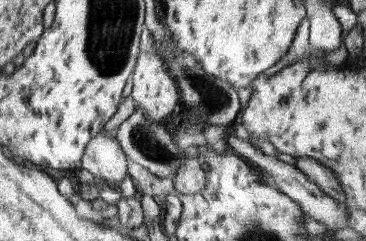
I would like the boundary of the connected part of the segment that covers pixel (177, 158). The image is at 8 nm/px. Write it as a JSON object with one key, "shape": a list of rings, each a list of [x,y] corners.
{"shape":[[[135,105],[135,110],[128,119],[126,119],[114,133],[115,138],[119,141],[122,151],[142,167],[146,167],[150,173],[158,177],[167,177],[174,180],[177,169],[185,164],[188,157],[191,157],[191,150],[183,150],[172,138],[170,131],[166,128],[164,122],[157,122],[147,118],[147,115]]]}

